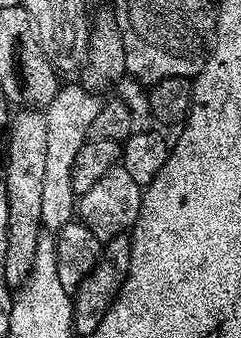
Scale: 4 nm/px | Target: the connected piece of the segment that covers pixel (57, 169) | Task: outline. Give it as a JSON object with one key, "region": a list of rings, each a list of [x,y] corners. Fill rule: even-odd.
{"region":[[[76,82],[60,87],[53,102],[47,105],[45,115],[49,130],[48,147],[45,153],[45,182],[41,201],[41,222],[44,229],[58,230],[72,223],[77,216],[77,197],[73,190],[73,162],[77,162],[77,150],[89,139],[89,126],[97,118],[101,103],[92,89]]]}

